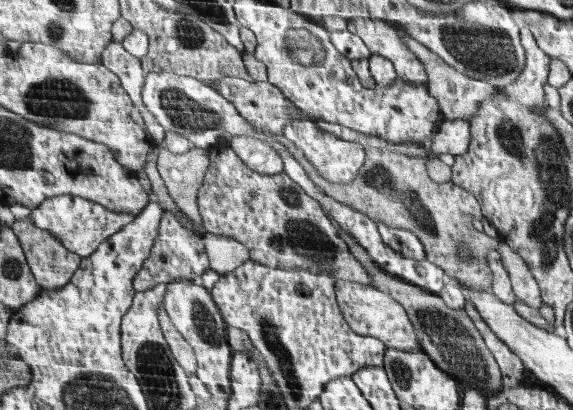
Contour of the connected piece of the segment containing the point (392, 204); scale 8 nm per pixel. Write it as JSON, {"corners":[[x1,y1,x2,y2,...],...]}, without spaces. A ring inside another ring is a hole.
{"corners":[[263,131,263,135,272,136,278,142,282,142,290,154,304,166,311,180,322,189,329,197,352,206,388,226,411,230,422,240,426,248,427,259,443,268,445,272,464,287,472,287,480,291,493,290,495,273,488,264,488,253,499,250,501,238,491,238,483,231,478,231,472,226,471,217,480,219,483,216,483,206,474,193,461,190,458,186,439,184,431,180,431,170,428,168,428,159,435,158,432,153,434,134,419,144,424,148,425,156,408,156,393,150,390,145,384,149,368,146,364,166,360,169,356,179,351,184,334,184,328,181,314,163,306,156,302,149,296,146,286,135,274,134],[460,244,468,244,472,257,462,258]]}

